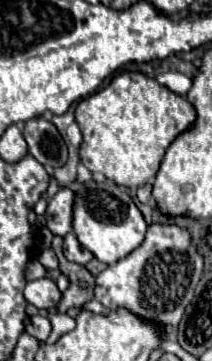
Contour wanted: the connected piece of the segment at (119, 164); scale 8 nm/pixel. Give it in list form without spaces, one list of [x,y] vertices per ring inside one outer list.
[[[123,71],[107,87],[79,101],[75,121],[83,133],[81,163],[117,185],[141,187],[155,177],[171,141],[193,125],[195,109],[185,97],[169,93],[155,79],[139,71]]]

